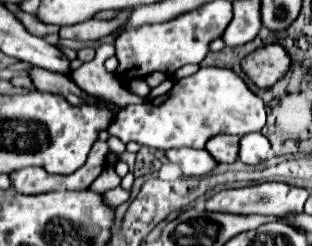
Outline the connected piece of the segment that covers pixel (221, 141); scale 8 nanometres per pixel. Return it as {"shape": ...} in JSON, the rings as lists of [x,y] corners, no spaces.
{"shape":[[[218,134],[212,136],[204,146],[216,162],[234,162],[238,156],[238,136]]]}

